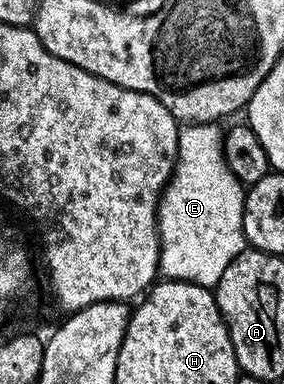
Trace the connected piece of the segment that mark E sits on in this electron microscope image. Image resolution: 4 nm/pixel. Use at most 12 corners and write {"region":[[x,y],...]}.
{"region":[[214,123],[178,130],[158,201],[163,278],[218,284],[246,189]]}

